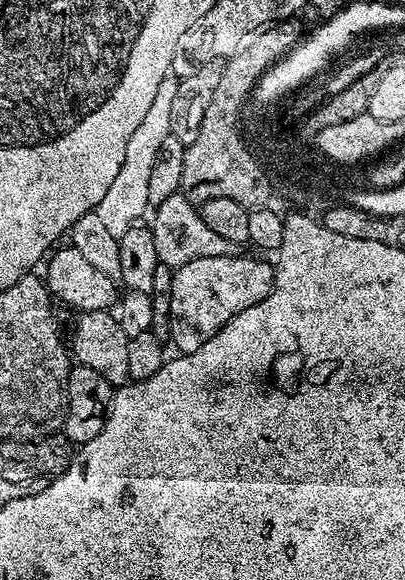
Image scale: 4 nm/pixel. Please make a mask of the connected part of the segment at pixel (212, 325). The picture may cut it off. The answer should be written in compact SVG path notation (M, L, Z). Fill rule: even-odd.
M218 256L193 258L185 266L174 269L172 278L171 339L180 353L201 350L221 326L225 326L241 310L257 306L275 285L275 264L255 256Z

